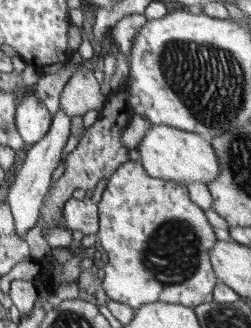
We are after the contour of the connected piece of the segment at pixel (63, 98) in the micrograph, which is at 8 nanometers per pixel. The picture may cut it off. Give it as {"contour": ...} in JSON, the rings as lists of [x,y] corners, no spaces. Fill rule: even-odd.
{"contour":[[[78,68],[64,86],[63,91],[61,91],[59,99],[60,110],[64,110],[72,118],[74,116],[84,116],[85,113],[92,111],[92,109],[101,110],[106,97],[100,92],[101,83],[96,79],[96,75],[97,73],[93,70]]]}

